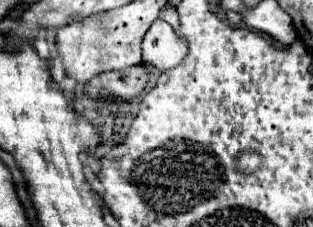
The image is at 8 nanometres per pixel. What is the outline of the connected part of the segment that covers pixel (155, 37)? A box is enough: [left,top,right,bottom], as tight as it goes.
[143,20,187,72]

